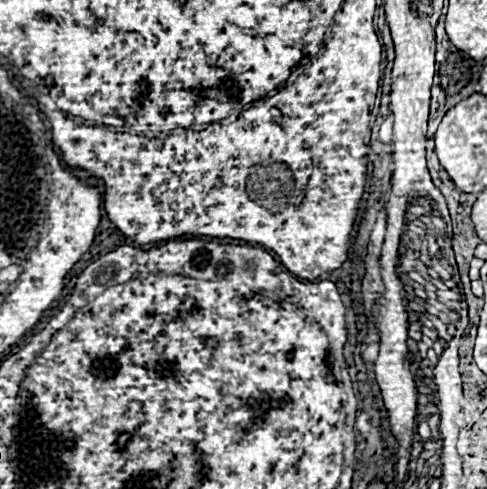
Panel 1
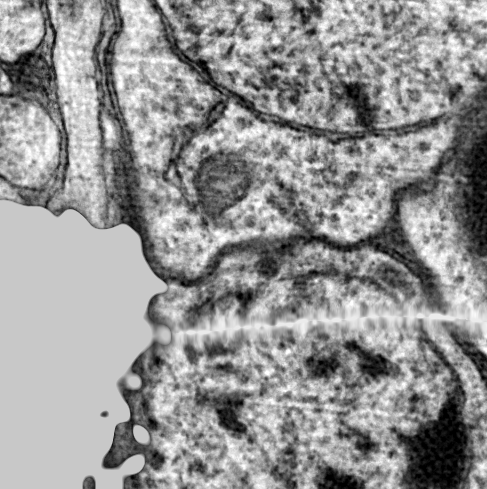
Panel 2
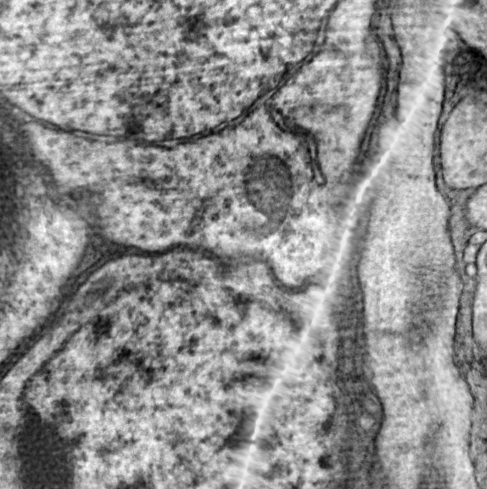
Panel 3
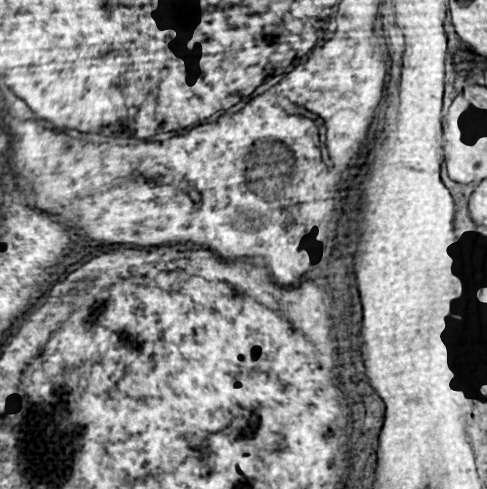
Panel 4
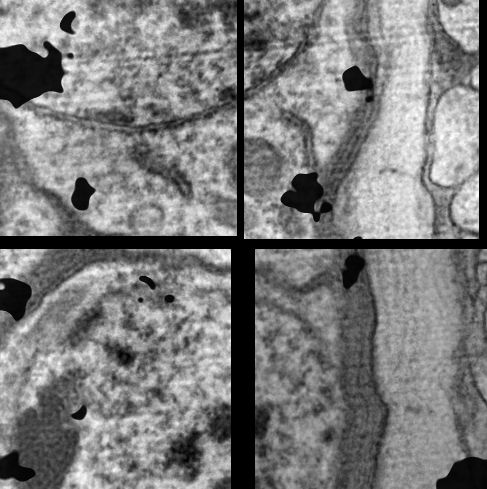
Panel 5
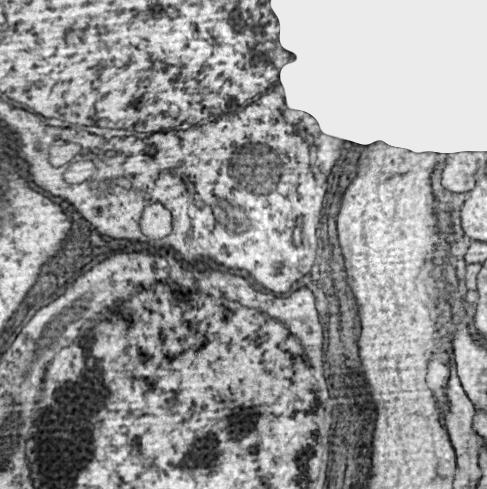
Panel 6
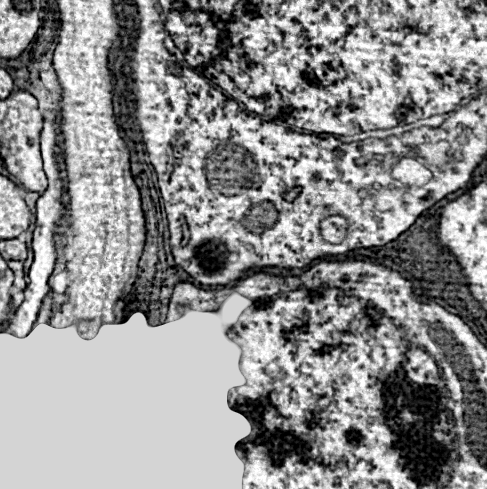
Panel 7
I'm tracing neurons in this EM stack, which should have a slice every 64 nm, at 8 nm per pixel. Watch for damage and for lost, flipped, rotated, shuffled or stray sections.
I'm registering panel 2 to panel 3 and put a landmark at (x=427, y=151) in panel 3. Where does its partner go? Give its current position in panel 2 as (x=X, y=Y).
(x=72, y=152)

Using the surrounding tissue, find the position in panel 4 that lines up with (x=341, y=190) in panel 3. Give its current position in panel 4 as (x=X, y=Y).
(x=349, y=173)

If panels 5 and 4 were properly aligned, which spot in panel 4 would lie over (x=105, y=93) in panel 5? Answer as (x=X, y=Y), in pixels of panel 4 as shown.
(x=110, y=101)

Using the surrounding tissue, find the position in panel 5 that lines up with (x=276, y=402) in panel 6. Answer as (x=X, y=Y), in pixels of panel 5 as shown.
(x=285, y=401)

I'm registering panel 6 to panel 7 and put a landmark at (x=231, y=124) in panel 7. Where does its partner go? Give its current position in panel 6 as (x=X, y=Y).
(x=252, y=123)

